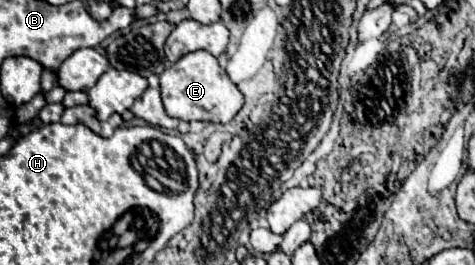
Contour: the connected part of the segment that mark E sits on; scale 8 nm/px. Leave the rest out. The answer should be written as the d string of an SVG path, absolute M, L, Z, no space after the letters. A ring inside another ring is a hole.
M193 51L183 55L159 75L159 81L165 111L175 119L227 123L243 107L241 91L231 83L227 73L219 67L217 59L207 51Z

